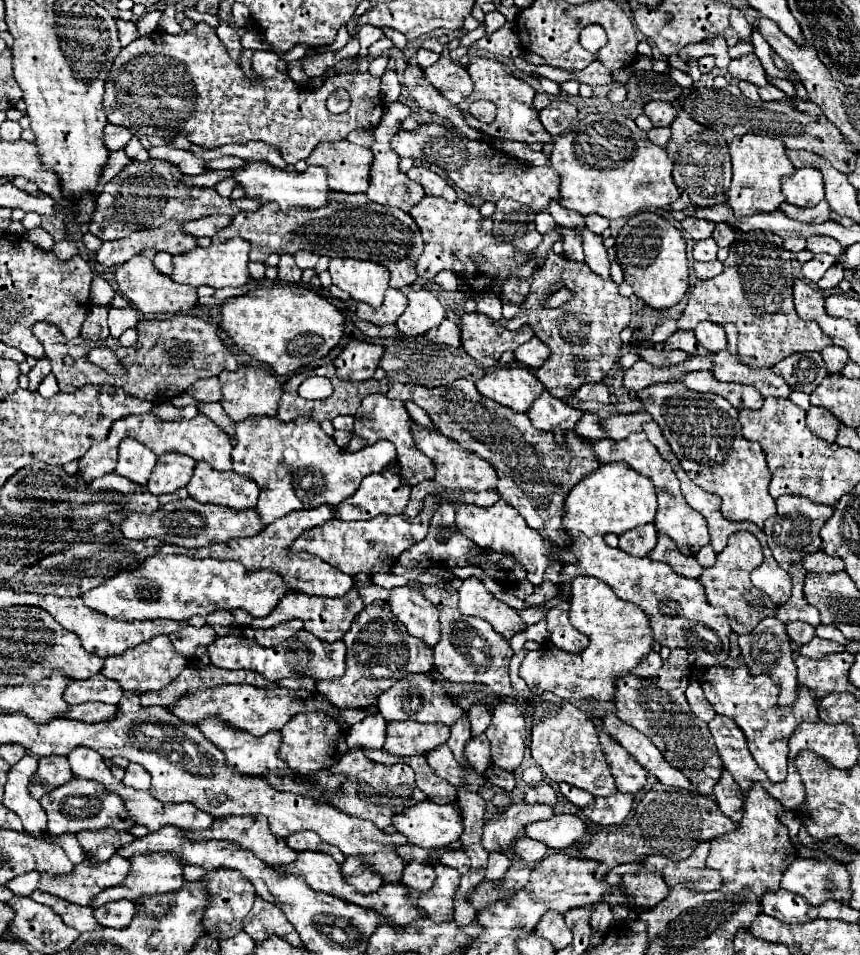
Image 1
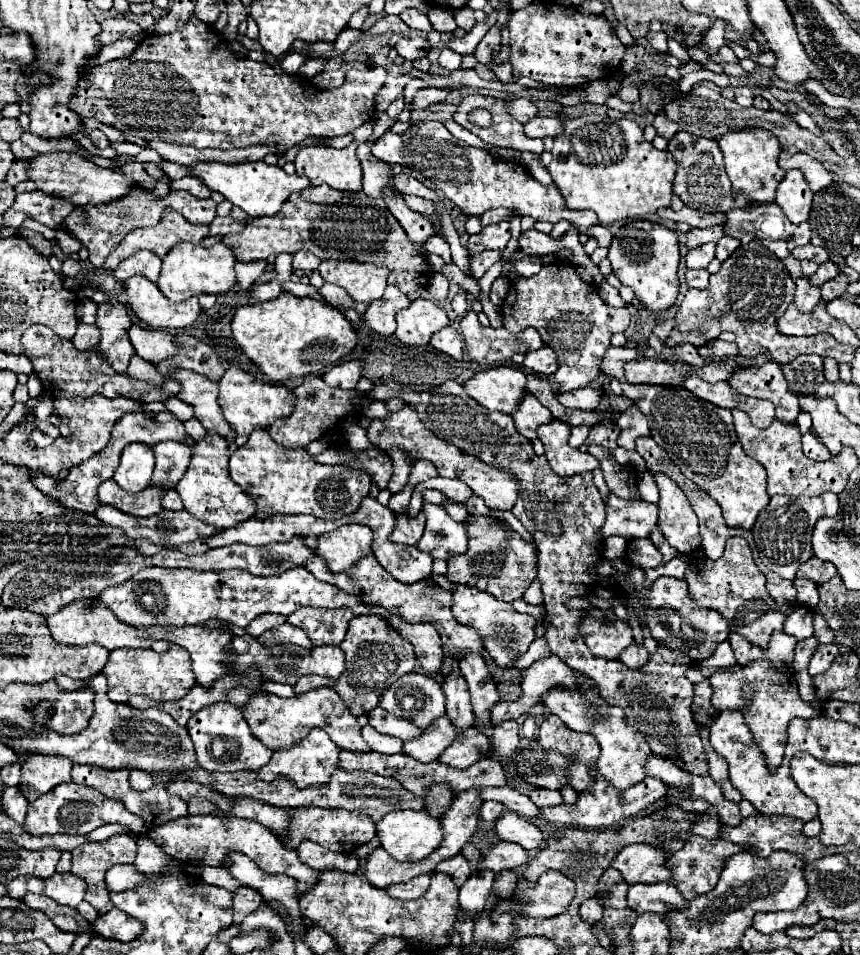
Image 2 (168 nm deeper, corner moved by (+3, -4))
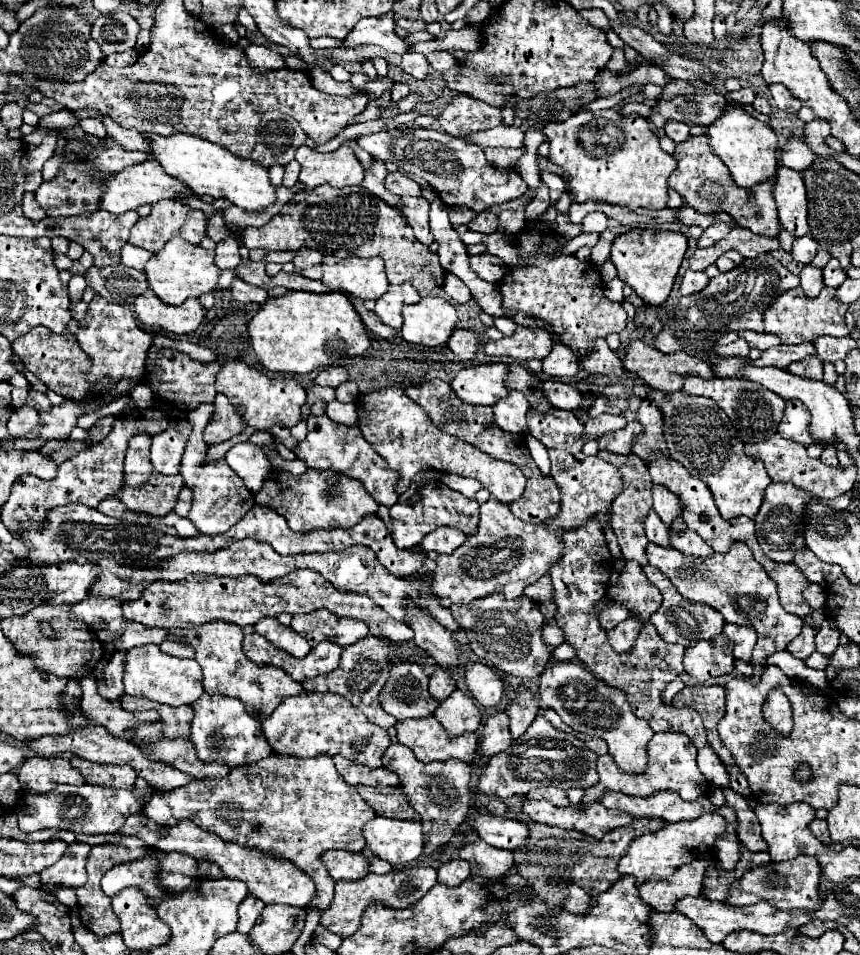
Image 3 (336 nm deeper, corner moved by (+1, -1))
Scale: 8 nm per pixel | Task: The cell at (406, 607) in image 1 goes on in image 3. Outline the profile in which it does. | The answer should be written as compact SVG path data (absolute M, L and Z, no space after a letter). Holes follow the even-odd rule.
M438 669L438 671L430 677L430 687L428 687L428 691L430 691L430 695L432 695L438 703L442 703L444 699L448 699L454 689L456 689L456 681L454 681L452 673L446 673L446 671Z

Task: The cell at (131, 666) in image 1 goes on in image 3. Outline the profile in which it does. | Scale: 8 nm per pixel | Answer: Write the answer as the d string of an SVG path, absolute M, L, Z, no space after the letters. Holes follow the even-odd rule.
M144 645L144 647L128 651L124 687L128 695L146 697L172 707L190 705L204 693L200 665L194 659L178 659L178 657L166 655L156 645Z

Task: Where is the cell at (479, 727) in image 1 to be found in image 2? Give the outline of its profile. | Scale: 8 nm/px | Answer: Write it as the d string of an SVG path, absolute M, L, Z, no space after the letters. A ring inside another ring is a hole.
M468 652L464 660L460 662L460 670L468 682L468 690L472 698L472 708L474 708L474 718L476 718L474 728L484 732L486 726L490 724L490 710L500 700L496 684L480 654Z

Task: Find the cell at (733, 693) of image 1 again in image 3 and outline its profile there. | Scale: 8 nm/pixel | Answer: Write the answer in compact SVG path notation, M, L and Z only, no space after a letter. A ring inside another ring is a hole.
M774 689L768 695L766 705L764 705L764 717L782 735L790 733L790 729L792 729L792 705L780 689Z

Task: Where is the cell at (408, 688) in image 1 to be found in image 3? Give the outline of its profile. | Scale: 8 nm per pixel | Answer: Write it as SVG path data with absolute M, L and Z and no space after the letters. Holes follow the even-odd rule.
M392 661L390 677L380 691L380 705L386 713L402 721L402 719L422 719L422 717L434 715L438 701L432 701L428 693L428 675L420 665L410 661Z

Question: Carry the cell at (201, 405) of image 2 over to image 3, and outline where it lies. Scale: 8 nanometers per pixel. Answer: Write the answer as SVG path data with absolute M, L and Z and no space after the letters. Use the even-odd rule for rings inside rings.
M156 345L150 347L148 359L146 359L146 385L152 389L154 397L158 395L158 401L164 401L168 405L174 405L182 411L196 409L202 401L214 401L216 389L214 389L214 379L216 373L220 371L220 363L200 363L190 359L188 355L174 351L174 349L160 349Z

